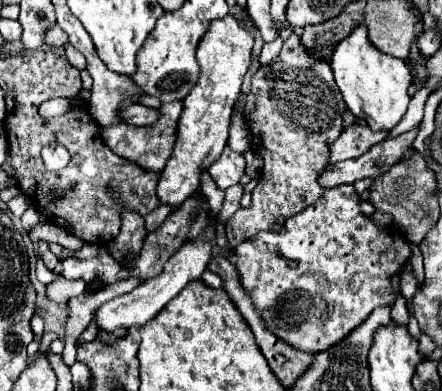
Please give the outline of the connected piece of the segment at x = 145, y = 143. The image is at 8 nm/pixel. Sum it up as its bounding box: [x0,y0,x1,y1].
[101,100,183,172]

